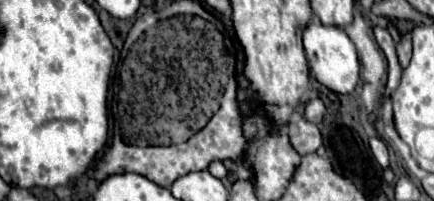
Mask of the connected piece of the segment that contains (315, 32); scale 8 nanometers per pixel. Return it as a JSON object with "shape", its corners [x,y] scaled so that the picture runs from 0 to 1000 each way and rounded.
{"shape":[[[721,104],[698,164],[698,234],[703,234],[703,274],[712,303],[717,363],[740,423],[749,423],[758,453],[786,463],[786,473],[804,473],[818,453],[818,433],[827,413],[823,244],[790,144],[749,134],[749,124]]]}

